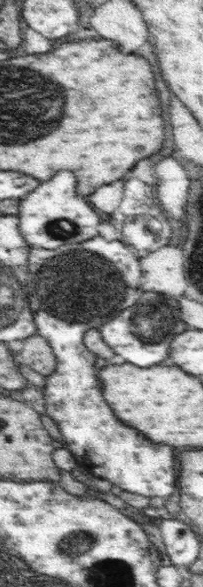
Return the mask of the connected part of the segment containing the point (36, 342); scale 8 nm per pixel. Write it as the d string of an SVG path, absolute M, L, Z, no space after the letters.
M40 335L24 339L18 357L20 364L30 367L42 376L48 377L56 370L57 361L52 346Z

